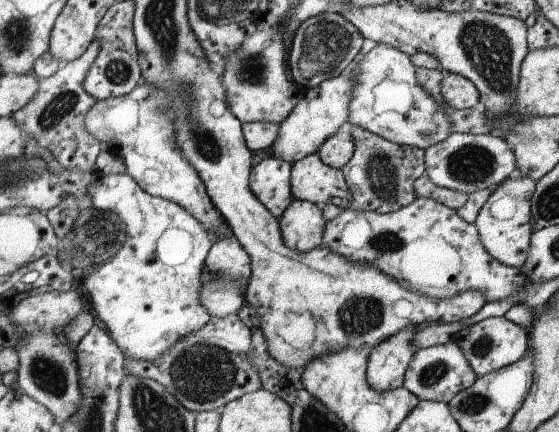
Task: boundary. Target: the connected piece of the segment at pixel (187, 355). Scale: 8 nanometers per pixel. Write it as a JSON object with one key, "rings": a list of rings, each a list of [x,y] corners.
{"rings":[[[238,314],[212,317],[203,329],[180,339],[167,353],[155,361],[126,360],[127,373],[147,377],[165,385],[192,412],[208,412],[224,408],[230,401],[263,388],[261,374],[249,359],[253,351],[253,330]]]}

